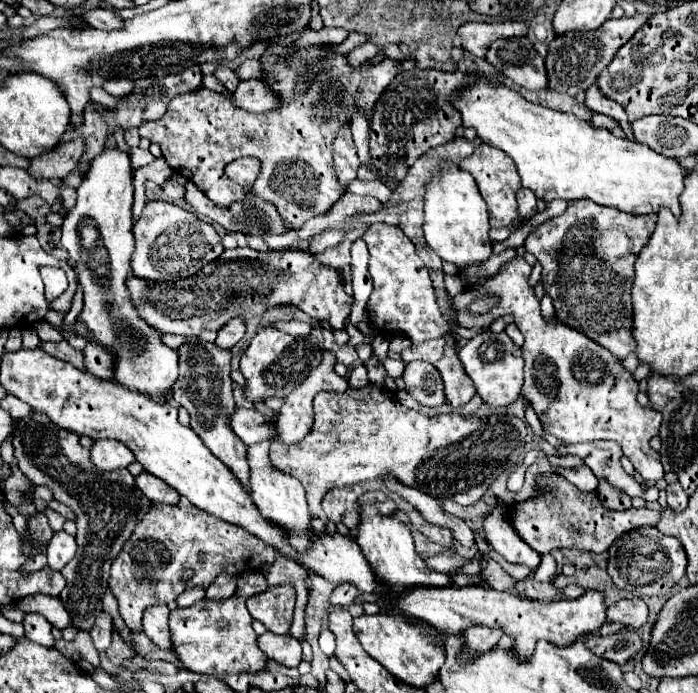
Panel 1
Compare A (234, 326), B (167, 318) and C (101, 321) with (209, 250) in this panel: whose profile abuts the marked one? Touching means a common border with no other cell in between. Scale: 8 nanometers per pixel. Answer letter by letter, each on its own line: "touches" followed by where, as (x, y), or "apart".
A: apart
B: touches (179, 278)
C: touches (133, 246)

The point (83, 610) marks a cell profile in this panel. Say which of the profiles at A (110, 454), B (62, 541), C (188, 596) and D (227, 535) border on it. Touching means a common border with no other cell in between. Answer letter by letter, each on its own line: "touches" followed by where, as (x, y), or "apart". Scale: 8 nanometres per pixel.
A: touches (103, 468)
B: touches (73, 556)
C: apart
D: touches (124, 544)

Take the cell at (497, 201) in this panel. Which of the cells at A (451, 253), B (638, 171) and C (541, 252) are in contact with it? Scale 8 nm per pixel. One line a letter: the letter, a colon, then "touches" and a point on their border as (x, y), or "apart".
A: touches (479, 191)
B: touches (510, 158)
C: apart

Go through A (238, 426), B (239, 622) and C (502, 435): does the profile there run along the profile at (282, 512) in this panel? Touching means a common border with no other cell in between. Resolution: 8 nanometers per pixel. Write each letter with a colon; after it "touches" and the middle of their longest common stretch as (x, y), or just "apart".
A: touches (258, 442)
B: apart
C: touches (296, 478)

